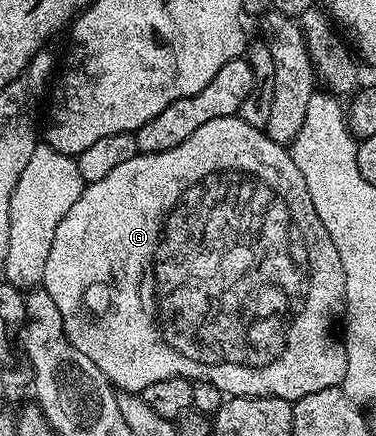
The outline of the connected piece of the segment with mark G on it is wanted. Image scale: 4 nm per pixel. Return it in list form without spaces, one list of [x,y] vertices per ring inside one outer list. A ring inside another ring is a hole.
[[[237,116],[208,120],[206,124],[201,124],[201,128],[197,128],[197,132],[193,132],[193,136],[189,136],[189,140],[185,140],[185,144],[177,144],[177,148],[169,148],[169,152],[135,154],[133,160],[128,160],[125,164],[113,168],[113,172],[109,172],[109,176],[105,176],[105,180],[86,183],[77,204],[73,204],[73,208],[69,208],[65,220],[61,220],[61,224],[57,224],[57,232],[53,232],[53,248],[49,248],[49,260],[45,260],[45,272],[41,286],[49,296],[53,296],[53,304],[57,304],[57,312],[61,312],[63,334],[69,340],[69,344],[73,344],[73,348],[77,348],[77,352],[89,356],[89,360],[93,360],[93,364],[97,364],[97,368],[101,368],[101,372],[119,392],[139,394],[145,388],[149,388],[149,384],[157,384],[157,380],[190,378],[192,382],[217,384],[217,388],[221,388],[224,395],[232,398],[279,397],[294,404],[307,393],[339,386],[345,376],[347,353],[340,335],[337,333],[337,323],[344,313],[347,301],[345,296],[345,268],[341,268],[341,256],[337,256],[337,248],[333,248],[333,240],[329,240],[329,232],[325,232],[325,224],[321,224],[321,219],[317,216],[316,209],[313,208],[313,201],[312,197],[309,196],[305,176],[301,174],[301,170],[292,160],[290,149],[282,142],[274,142],[264,131],[253,128],[253,124],[245,124],[245,120],[241,120]]]

